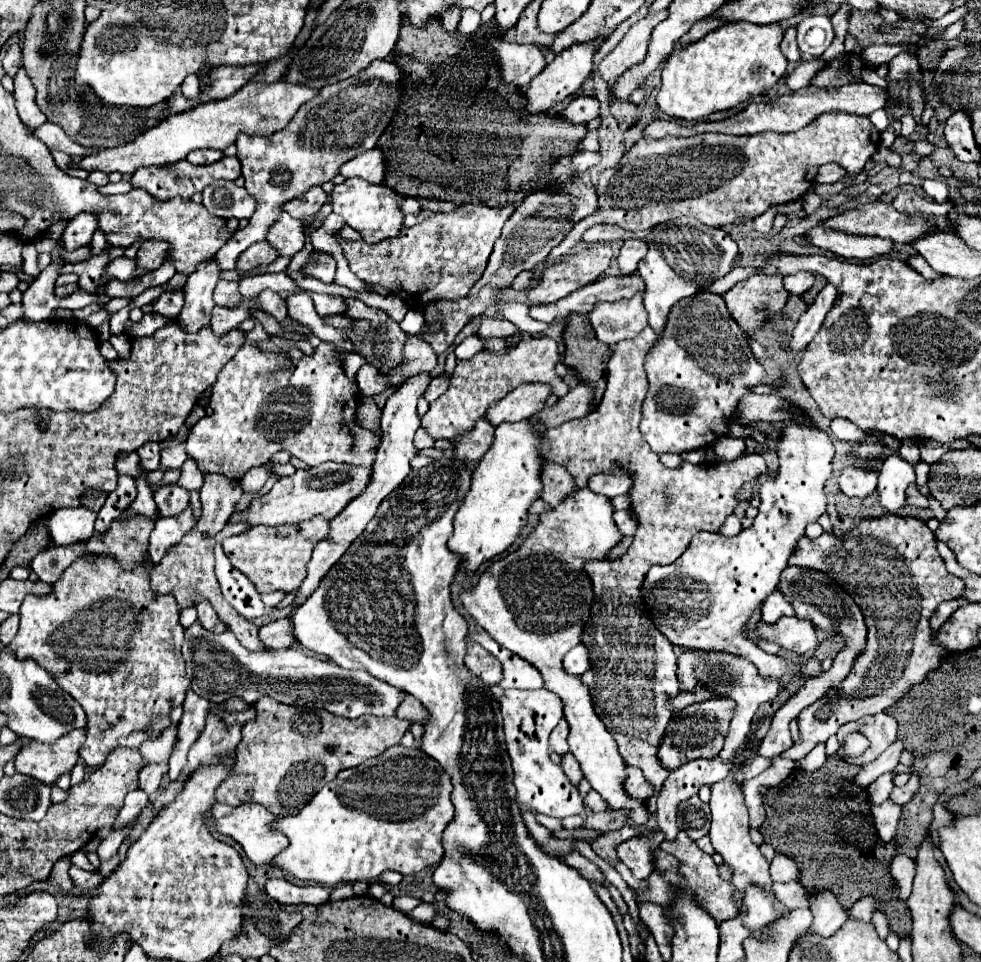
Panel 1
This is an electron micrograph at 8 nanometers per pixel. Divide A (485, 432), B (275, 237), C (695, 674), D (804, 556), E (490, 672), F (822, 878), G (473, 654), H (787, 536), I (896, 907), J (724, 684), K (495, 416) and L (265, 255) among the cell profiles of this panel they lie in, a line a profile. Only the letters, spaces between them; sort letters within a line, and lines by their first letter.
A
B
C J
D
E G
F I
H
K
L

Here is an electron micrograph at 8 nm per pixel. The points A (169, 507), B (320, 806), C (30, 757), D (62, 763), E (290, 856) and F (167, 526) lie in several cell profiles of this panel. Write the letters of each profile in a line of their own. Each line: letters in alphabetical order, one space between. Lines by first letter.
A
B E
C D
F

